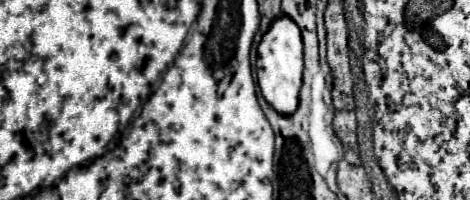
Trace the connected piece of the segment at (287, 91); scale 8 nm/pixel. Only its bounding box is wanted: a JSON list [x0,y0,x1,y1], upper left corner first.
[258,17,302,115]

